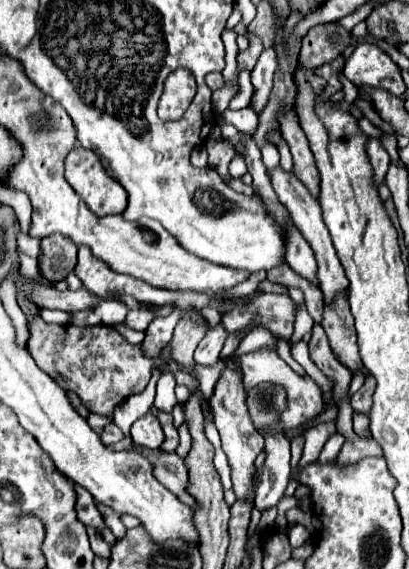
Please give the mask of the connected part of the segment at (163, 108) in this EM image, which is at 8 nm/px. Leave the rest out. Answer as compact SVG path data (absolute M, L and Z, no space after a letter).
M176 69L164 81L164 91L158 101L158 117L164 121L180 119L196 95L196 81L188 69Z

